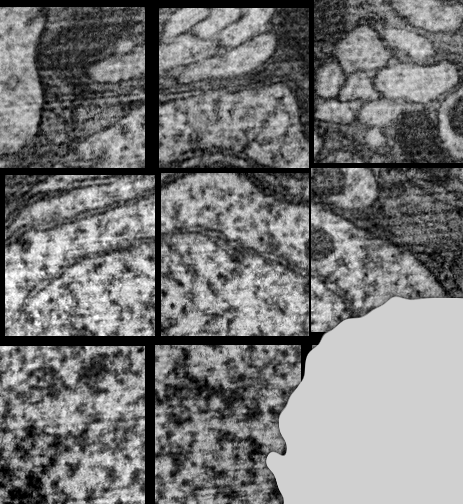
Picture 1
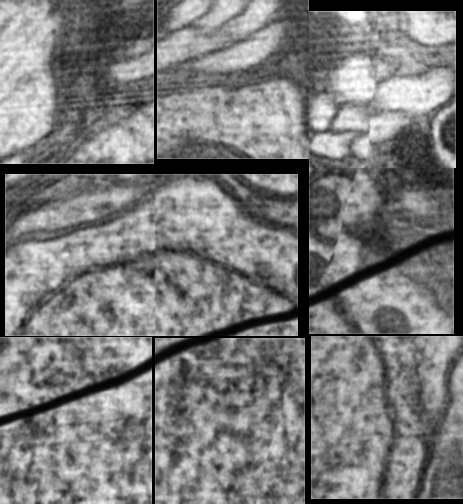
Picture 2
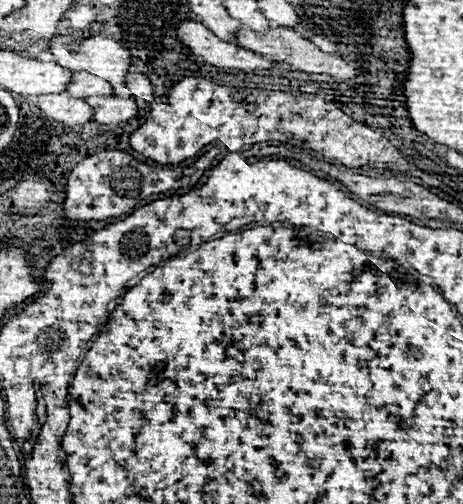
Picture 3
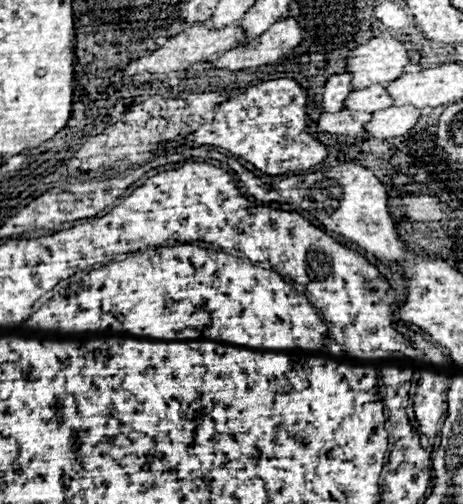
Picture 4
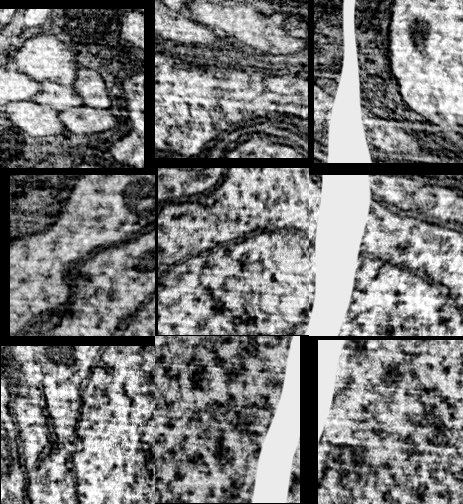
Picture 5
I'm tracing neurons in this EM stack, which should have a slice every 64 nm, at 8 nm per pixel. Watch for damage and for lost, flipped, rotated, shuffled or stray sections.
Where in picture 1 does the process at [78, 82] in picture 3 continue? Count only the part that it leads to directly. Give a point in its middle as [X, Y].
[359, 86]

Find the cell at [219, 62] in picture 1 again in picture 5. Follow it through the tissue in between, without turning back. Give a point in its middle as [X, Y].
[139, 30]

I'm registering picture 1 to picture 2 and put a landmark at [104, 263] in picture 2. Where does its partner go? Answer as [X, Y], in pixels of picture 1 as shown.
[102, 250]

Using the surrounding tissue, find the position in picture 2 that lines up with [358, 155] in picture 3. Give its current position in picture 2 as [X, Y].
[113, 156]

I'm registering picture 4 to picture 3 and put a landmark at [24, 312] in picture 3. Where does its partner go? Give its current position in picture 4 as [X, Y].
[426, 341]

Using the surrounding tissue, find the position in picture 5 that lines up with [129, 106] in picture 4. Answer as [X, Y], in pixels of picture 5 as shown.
[326, 89]

